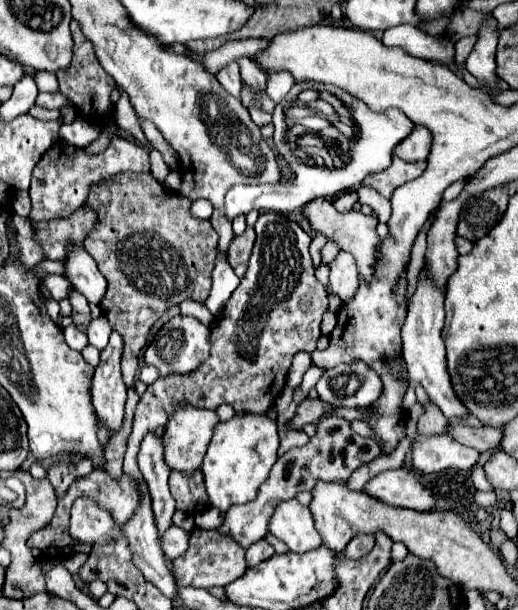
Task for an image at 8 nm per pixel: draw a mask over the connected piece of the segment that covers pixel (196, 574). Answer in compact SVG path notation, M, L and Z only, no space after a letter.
M195 527L189 535L189 551L185 551L181 559L173 559L173 575L181 587L225 587L231 581L239 579L245 573L245 569L245 549L235 539L221 535L219 531L205 531L199 527Z

